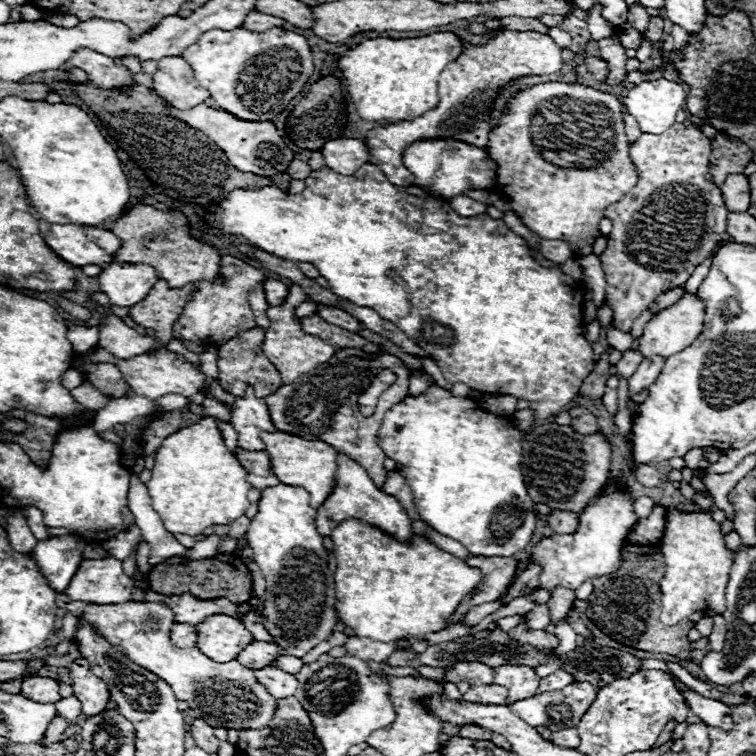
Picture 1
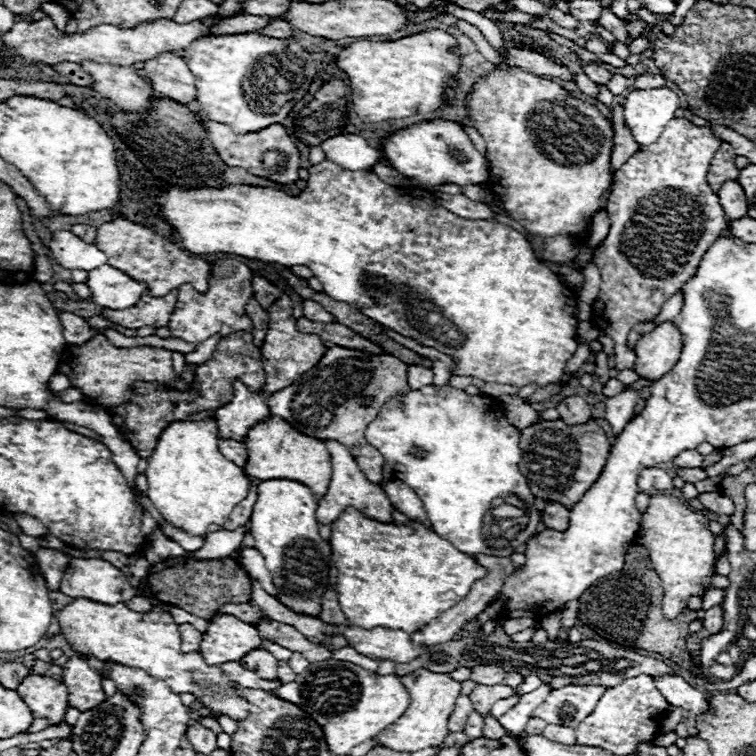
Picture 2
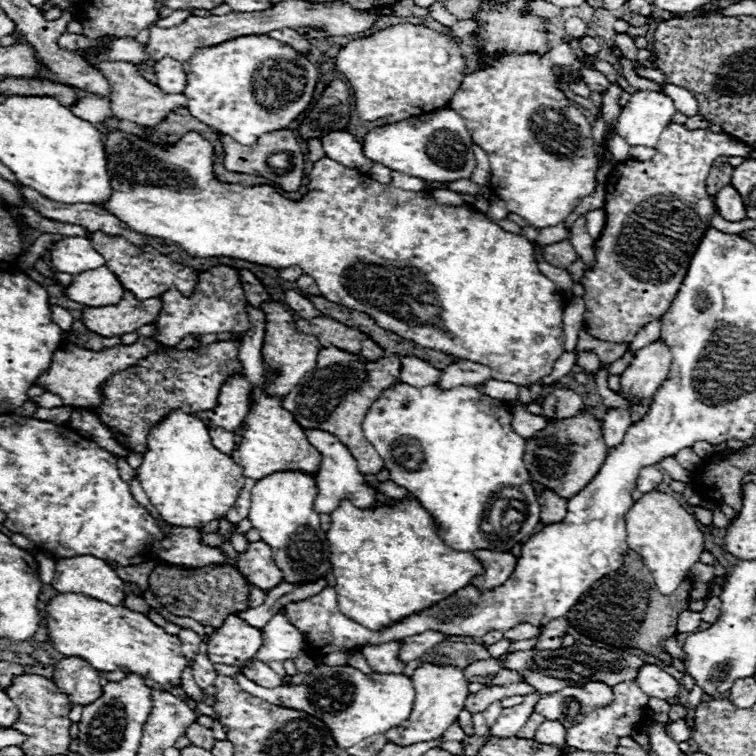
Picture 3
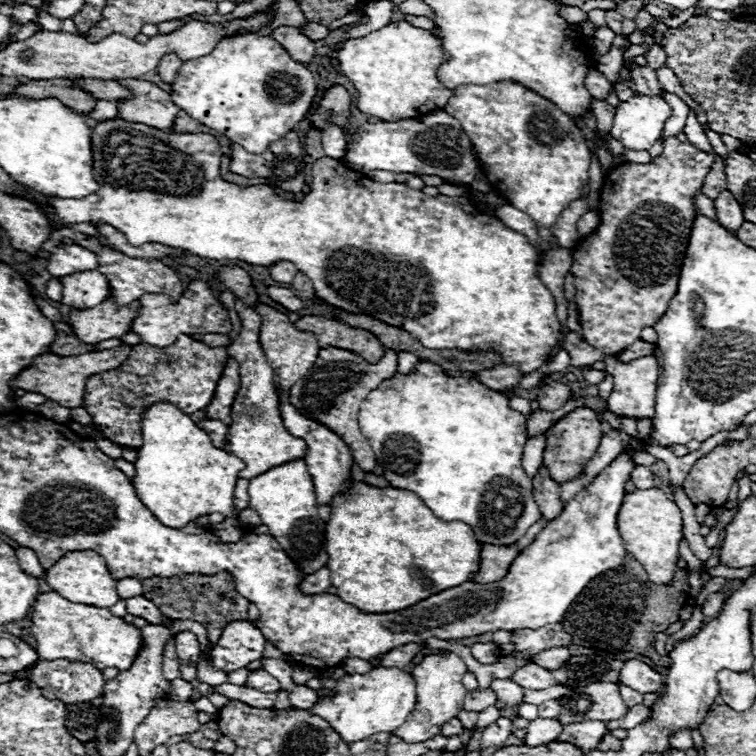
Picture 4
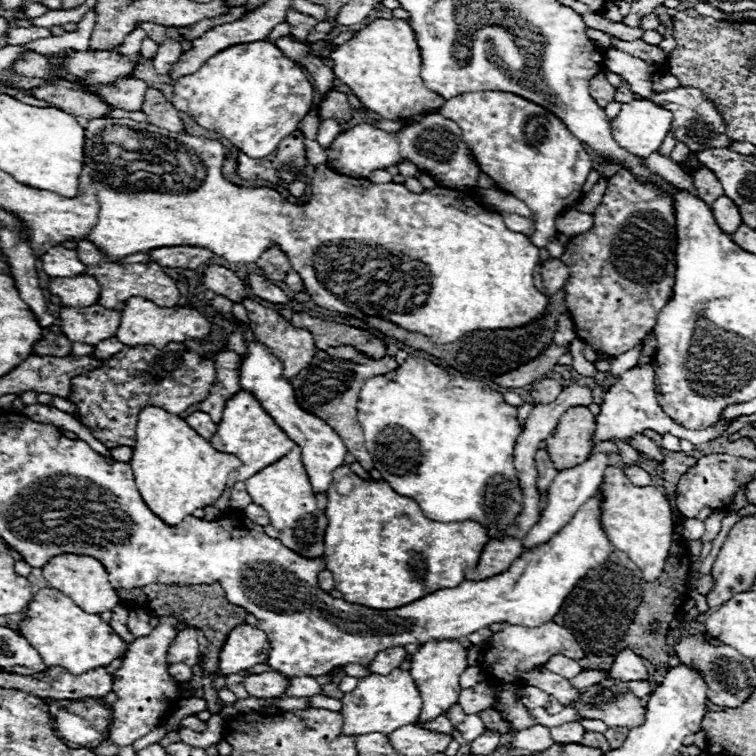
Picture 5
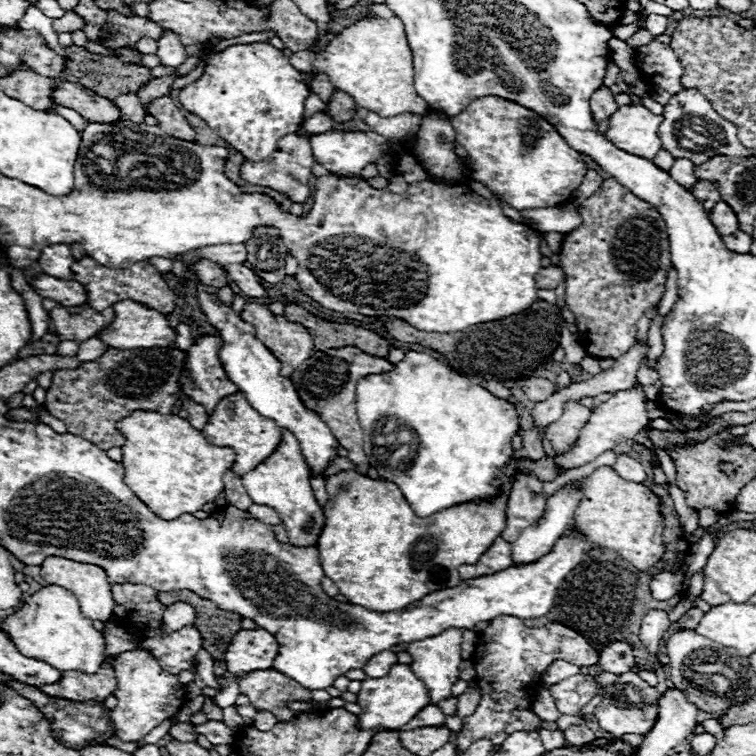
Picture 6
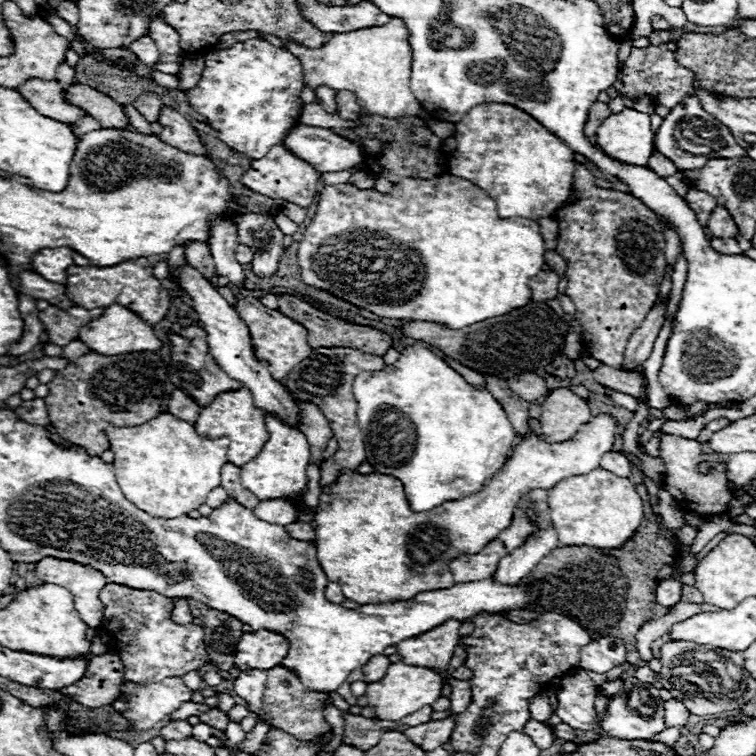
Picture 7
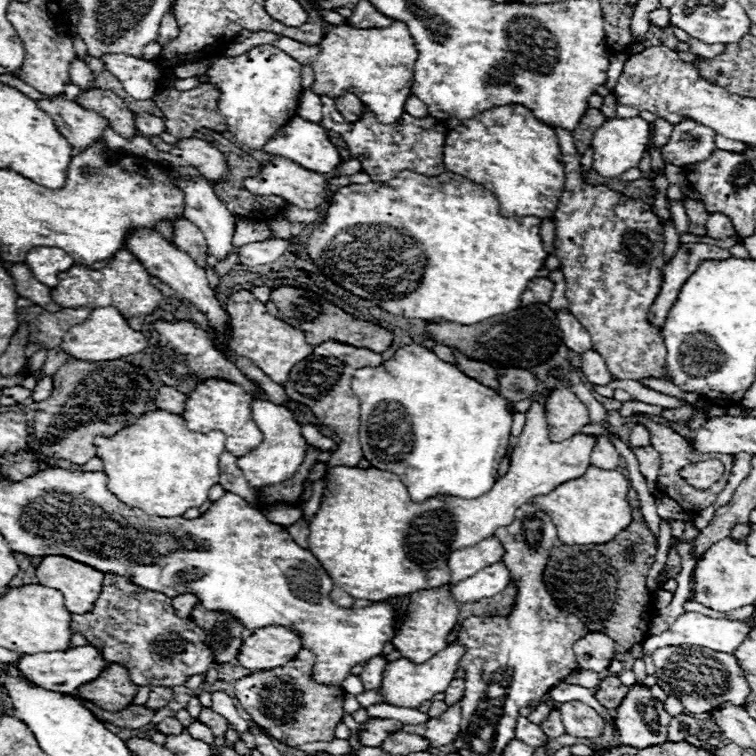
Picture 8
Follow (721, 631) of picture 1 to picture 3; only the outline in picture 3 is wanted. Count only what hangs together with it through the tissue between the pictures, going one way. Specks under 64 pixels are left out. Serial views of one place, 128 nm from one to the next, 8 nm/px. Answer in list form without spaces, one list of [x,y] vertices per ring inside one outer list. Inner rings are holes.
[[[710,598],[706,600],[706,608],[700,612],[702,614],[702,620],[708,622],[708,624],[714,624],[720,616],[720,600],[718,598]]]

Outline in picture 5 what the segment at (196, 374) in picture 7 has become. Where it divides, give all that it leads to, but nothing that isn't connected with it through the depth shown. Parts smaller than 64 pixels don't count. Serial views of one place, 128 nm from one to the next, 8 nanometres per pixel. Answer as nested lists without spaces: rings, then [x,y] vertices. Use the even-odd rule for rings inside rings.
[[[230,350],[206,354],[216,362],[216,378],[210,390],[210,396],[198,404],[202,412],[208,412],[212,420],[218,424],[222,418],[222,410],[226,402],[240,392],[240,356]]]

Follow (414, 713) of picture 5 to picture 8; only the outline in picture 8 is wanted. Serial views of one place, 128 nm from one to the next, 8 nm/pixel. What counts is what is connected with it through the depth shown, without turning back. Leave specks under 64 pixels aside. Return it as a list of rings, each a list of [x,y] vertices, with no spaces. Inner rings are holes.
[[[454,642],[448,648],[444,648],[438,654],[434,654],[424,664],[412,664],[406,658],[400,658],[396,662],[388,662],[386,670],[384,670],[384,682],[380,686],[380,694],[384,696],[384,700],[388,704],[416,710],[422,702],[432,700],[434,694],[444,692],[448,688],[450,680],[454,680],[454,674],[458,670],[458,660],[460,658],[462,658],[462,646],[458,642]]]

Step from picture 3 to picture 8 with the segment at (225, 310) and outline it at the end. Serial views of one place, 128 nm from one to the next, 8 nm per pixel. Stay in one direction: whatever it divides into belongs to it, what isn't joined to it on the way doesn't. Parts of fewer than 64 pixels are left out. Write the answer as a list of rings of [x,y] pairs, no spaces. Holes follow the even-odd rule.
[[[106,306],[106,308],[94,308],[90,318],[84,320],[82,324],[72,326],[64,340],[62,340],[62,348],[76,360],[88,360],[88,362],[102,362],[102,360],[118,360],[130,354],[138,354],[148,346],[148,338],[138,332],[132,330],[130,324],[126,322],[126,318],[114,308],[114,306]]]

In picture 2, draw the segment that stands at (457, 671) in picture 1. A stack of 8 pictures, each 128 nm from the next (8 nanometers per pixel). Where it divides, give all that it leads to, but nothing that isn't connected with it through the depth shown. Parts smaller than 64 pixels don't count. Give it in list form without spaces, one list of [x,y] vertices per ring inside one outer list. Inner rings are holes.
[[[475,666],[470,672],[470,680],[474,680],[476,684],[484,684],[484,686],[494,686],[500,684],[504,678],[504,670],[498,670],[498,666]]]

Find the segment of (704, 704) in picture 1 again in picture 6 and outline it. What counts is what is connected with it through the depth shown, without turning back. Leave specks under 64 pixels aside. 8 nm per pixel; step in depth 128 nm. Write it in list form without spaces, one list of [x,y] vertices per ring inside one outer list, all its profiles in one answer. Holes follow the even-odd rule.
[[[612,642],[600,652],[600,668],[604,672],[612,674],[624,674],[636,668],[636,658],[634,658],[634,648],[628,642]]]

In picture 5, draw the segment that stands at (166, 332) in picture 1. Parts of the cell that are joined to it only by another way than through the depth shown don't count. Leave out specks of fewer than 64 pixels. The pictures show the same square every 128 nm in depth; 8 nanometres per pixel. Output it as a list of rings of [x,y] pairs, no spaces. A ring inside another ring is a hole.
[[[94,304],[90,308],[60,310],[62,332],[72,342],[82,342],[82,344],[96,344],[116,336],[120,318],[122,318],[122,310],[110,310],[100,304]]]

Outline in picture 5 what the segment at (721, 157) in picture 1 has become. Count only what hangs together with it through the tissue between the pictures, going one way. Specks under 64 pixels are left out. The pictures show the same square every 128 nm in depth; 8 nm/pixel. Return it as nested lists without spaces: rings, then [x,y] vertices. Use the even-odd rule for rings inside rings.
[[[704,166],[694,172],[694,186],[698,188],[700,198],[702,198],[708,206],[710,206],[716,198],[720,198],[720,196],[724,194],[722,184],[720,184],[718,178],[714,176],[714,172],[708,170],[708,168],[704,168]]]

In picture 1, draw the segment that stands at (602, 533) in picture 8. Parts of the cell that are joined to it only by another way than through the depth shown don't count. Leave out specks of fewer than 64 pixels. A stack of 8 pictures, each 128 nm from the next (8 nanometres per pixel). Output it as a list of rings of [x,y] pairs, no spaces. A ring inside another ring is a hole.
[[[670,508],[660,546],[666,562],[666,572],[660,580],[662,624],[674,626],[698,610],[714,610],[716,614],[724,614],[728,572],[736,552],[726,548],[720,522],[716,522],[708,512],[680,512]]]

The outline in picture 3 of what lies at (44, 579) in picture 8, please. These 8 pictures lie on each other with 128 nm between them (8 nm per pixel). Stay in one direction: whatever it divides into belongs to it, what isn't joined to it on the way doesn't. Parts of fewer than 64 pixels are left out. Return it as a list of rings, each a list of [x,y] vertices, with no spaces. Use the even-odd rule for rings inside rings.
[[[96,556],[60,558],[56,562],[52,588],[60,594],[84,594],[106,604],[124,602],[124,582]]]

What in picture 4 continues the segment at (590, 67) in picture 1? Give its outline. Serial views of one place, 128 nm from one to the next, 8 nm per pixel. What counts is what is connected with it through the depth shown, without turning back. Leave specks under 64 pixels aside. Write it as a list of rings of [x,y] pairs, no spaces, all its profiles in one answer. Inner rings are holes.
[[[590,70],[590,74],[586,74],[586,88],[590,90],[590,94],[598,100],[604,100],[610,92],[610,82],[606,80],[606,76],[598,70]]]

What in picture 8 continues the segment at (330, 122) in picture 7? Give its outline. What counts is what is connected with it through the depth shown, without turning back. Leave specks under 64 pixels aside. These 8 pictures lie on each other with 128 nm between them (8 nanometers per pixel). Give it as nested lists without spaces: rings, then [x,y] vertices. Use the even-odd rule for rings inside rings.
[[[310,88],[302,90],[302,98],[300,98],[300,106],[298,106],[298,116],[310,122],[320,124],[322,120],[322,102],[320,96],[314,94]]]

